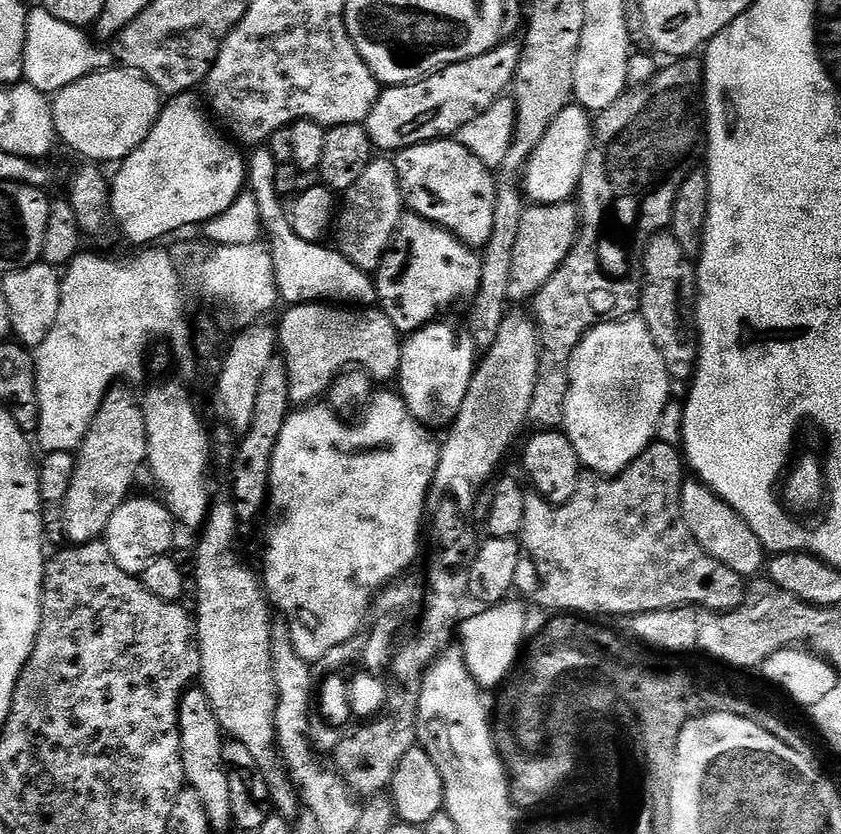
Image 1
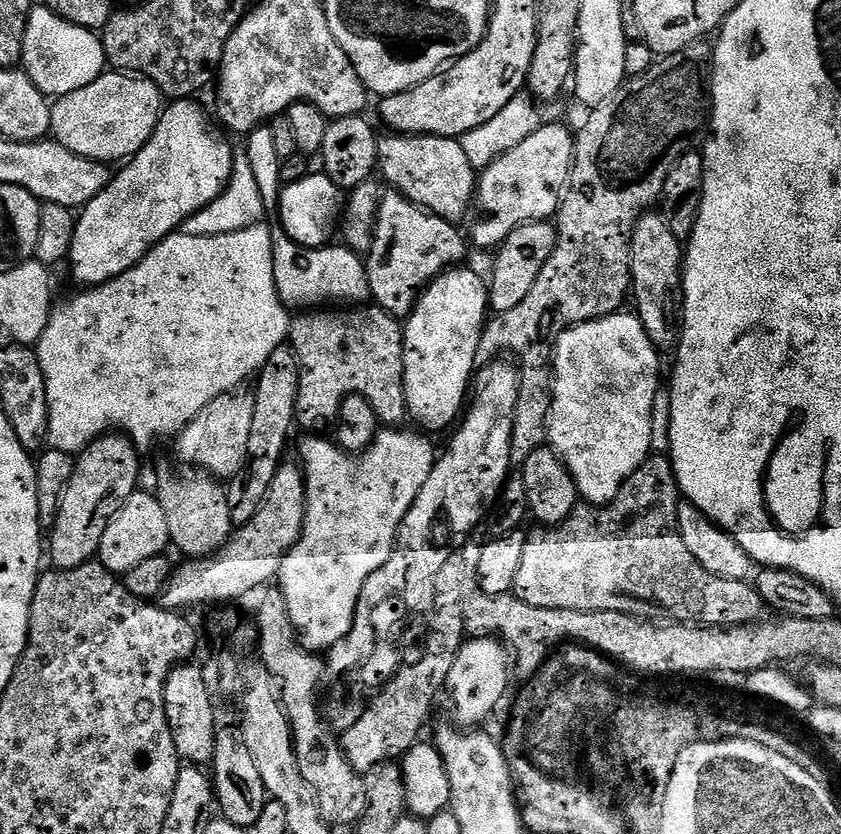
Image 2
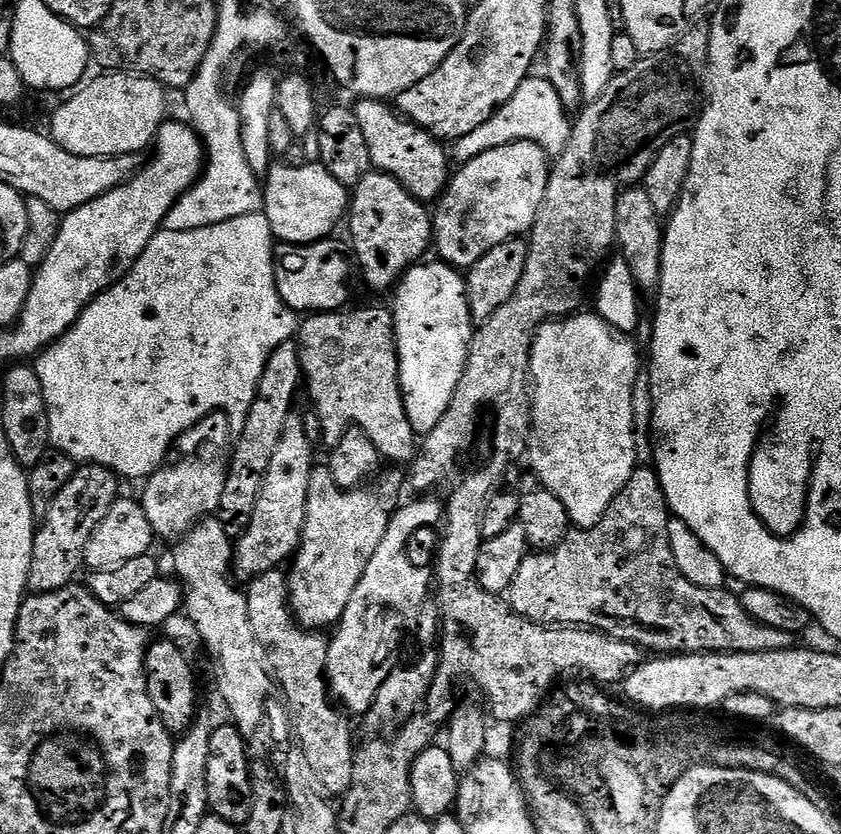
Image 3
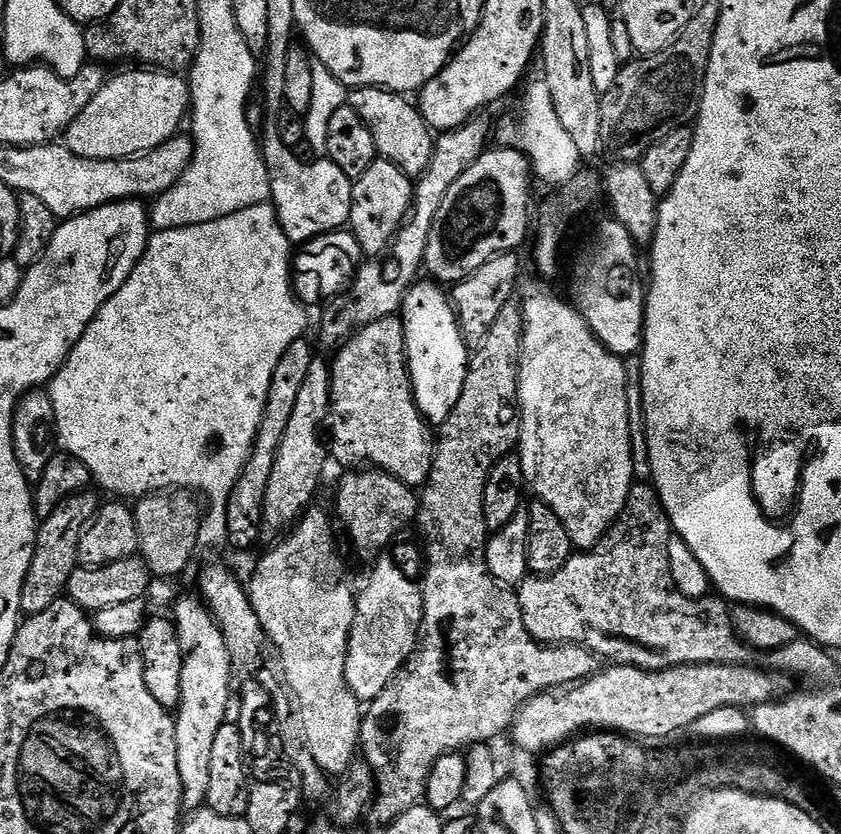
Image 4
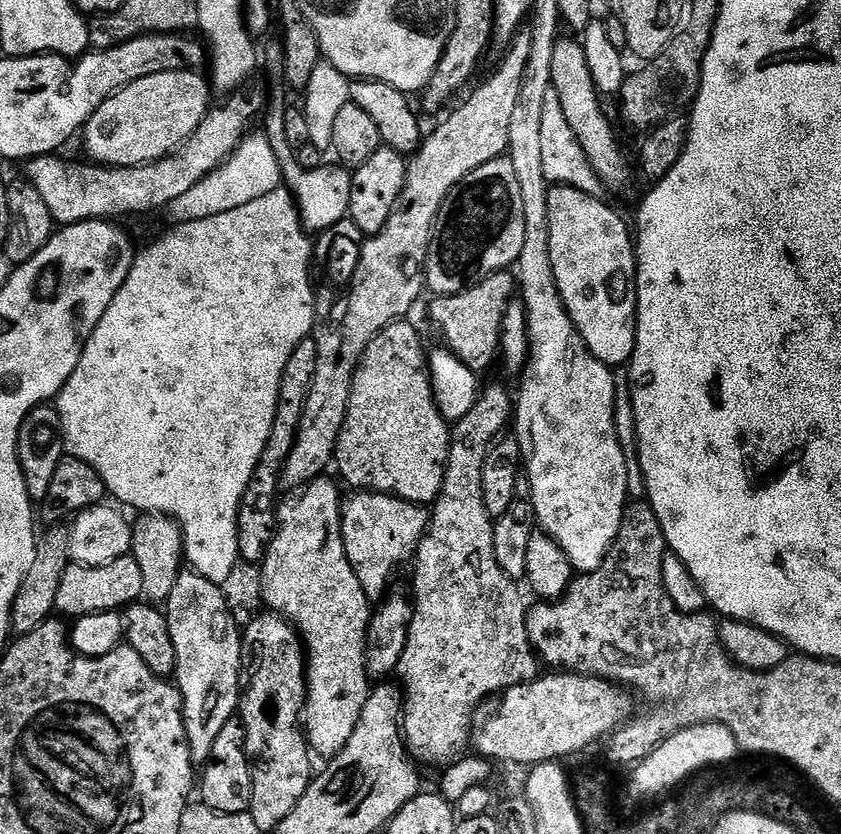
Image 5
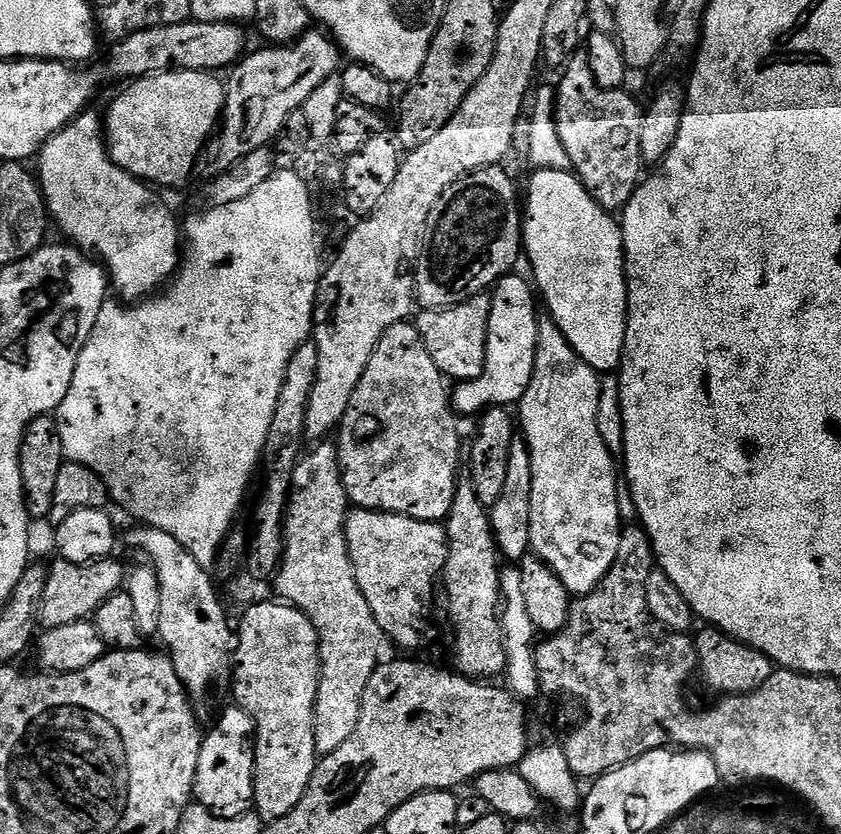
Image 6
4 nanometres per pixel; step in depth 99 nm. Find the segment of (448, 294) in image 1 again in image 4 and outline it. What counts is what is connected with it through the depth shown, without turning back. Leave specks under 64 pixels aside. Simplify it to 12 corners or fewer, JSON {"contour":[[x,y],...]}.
{"contour":[[377,158],[352,185],[347,227],[365,257],[387,253],[414,180]]}

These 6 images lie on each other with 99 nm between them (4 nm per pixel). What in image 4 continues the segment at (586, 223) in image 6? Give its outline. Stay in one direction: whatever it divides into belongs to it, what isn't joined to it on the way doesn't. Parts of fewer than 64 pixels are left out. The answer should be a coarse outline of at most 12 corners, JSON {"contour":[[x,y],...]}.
{"contour":[[607,218],[572,297],[607,352],[639,353],[646,284],[638,246]]}

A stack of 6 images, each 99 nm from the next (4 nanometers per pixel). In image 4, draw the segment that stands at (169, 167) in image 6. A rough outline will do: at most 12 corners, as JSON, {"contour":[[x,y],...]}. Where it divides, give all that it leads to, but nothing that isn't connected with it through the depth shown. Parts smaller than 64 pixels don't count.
{"contour":[[168,70],[105,79],[62,140],[121,160],[162,146],[190,112]]}

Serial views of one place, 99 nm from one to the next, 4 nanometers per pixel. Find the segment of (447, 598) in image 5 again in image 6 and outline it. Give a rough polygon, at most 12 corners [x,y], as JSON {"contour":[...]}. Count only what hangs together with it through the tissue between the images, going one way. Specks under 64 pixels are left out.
{"contour":[[471,479],[446,521],[442,588],[459,675],[507,669],[502,560]]}

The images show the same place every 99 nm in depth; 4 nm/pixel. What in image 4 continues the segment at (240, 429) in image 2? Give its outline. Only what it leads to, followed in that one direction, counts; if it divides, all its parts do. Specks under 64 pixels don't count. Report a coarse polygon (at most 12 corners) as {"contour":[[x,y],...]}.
{"contour":[[184,490],[135,501],[153,577],[188,568],[201,501]]}

